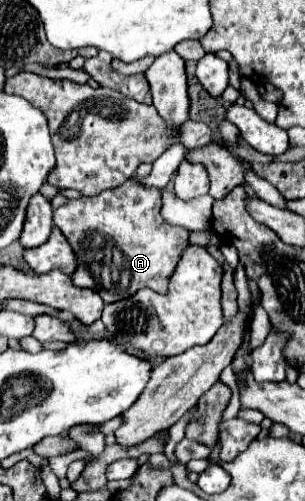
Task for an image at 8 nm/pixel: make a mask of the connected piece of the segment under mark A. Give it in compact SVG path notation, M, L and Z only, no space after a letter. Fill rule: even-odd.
M130 178L124 186L104 190L92 198L68 200L68 204L54 210L56 228L62 230L80 260L72 282L96 290L106 304L130 298L140 288L166 294L190 232L168 224L160 216L160 206L160 190L148 190Z

